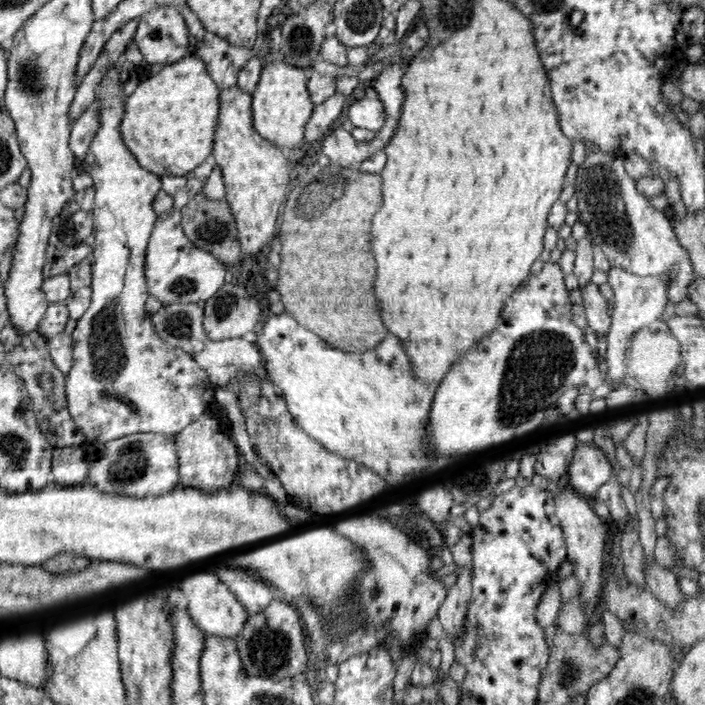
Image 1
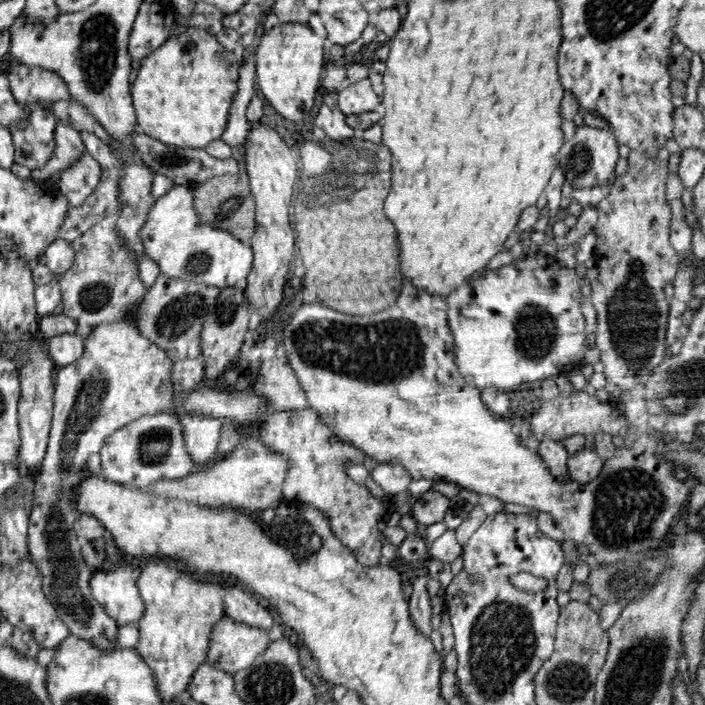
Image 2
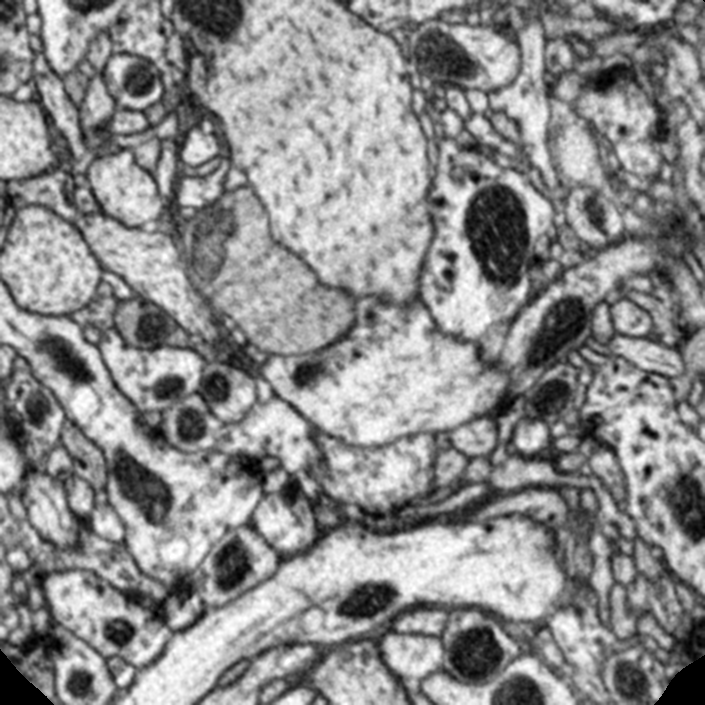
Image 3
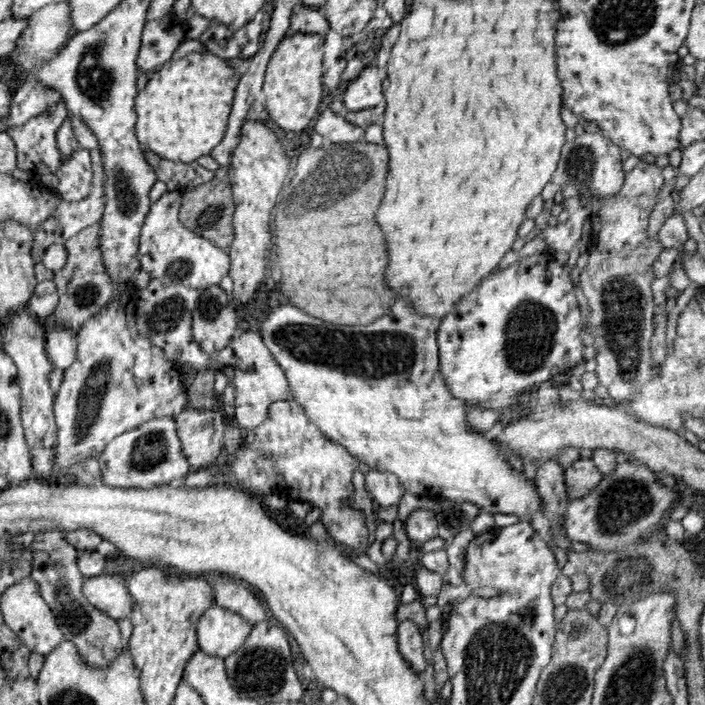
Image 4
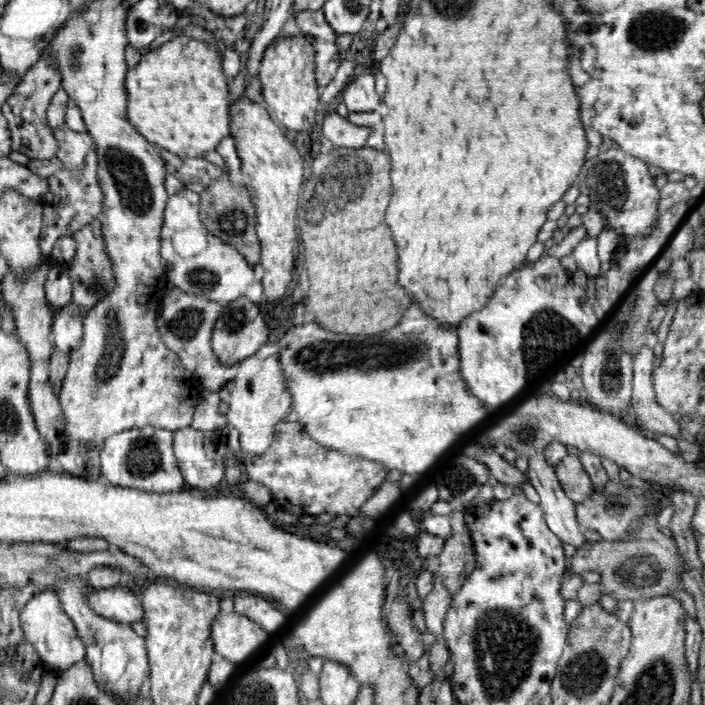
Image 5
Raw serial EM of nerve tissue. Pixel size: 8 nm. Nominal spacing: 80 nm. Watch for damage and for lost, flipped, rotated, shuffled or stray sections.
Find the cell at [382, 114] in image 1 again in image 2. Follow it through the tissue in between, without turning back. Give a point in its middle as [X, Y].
[359, 98]

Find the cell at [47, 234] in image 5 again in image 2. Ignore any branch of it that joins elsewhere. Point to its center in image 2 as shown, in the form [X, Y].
[105, 199]

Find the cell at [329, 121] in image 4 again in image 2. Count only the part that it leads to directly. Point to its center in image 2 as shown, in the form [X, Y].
[333, 122]

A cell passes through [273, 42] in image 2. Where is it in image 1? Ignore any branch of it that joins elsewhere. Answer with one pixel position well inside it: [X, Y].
[282, 109]

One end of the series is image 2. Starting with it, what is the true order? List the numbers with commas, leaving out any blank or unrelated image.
2, 4, 5, 3, 1

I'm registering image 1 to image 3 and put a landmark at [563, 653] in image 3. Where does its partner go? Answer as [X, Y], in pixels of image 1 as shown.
[336, 700]

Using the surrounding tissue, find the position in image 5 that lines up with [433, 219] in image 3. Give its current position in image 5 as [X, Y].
[500, 298]

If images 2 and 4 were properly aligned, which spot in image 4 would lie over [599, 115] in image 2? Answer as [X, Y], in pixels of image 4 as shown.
[599, 119]

